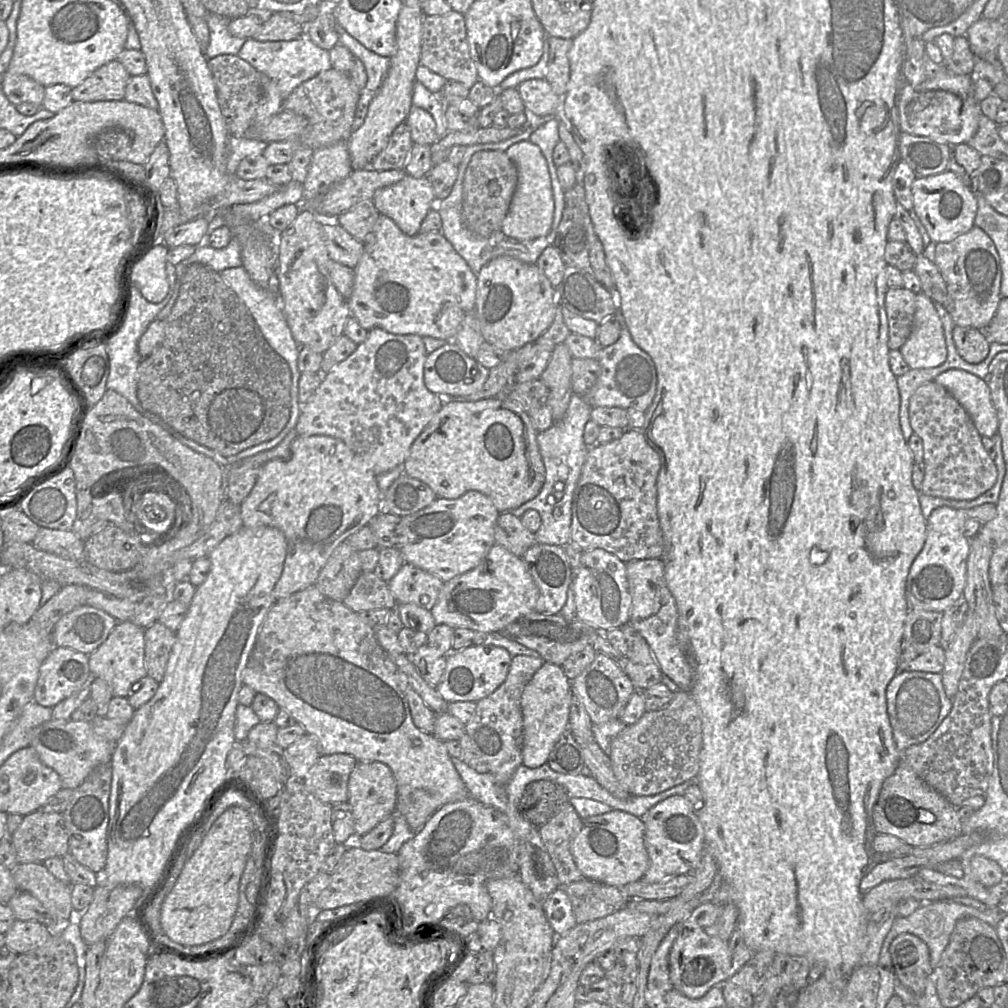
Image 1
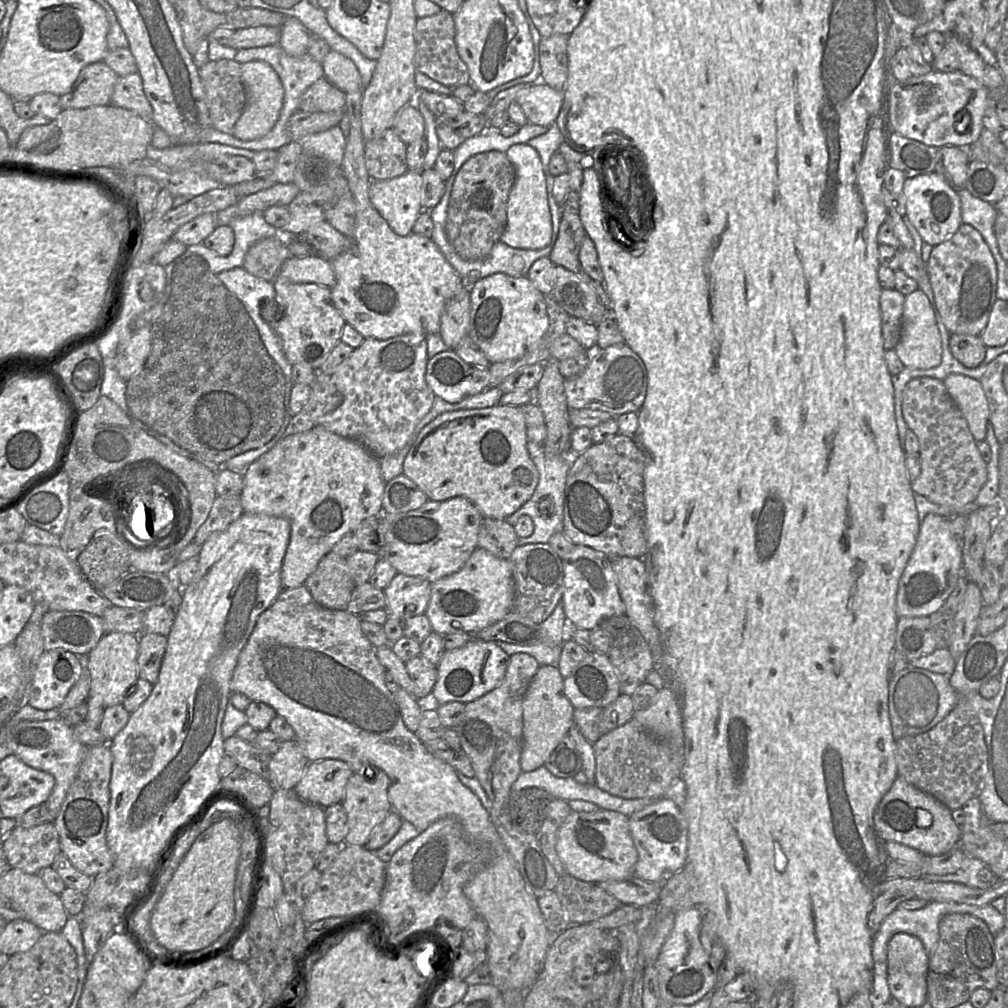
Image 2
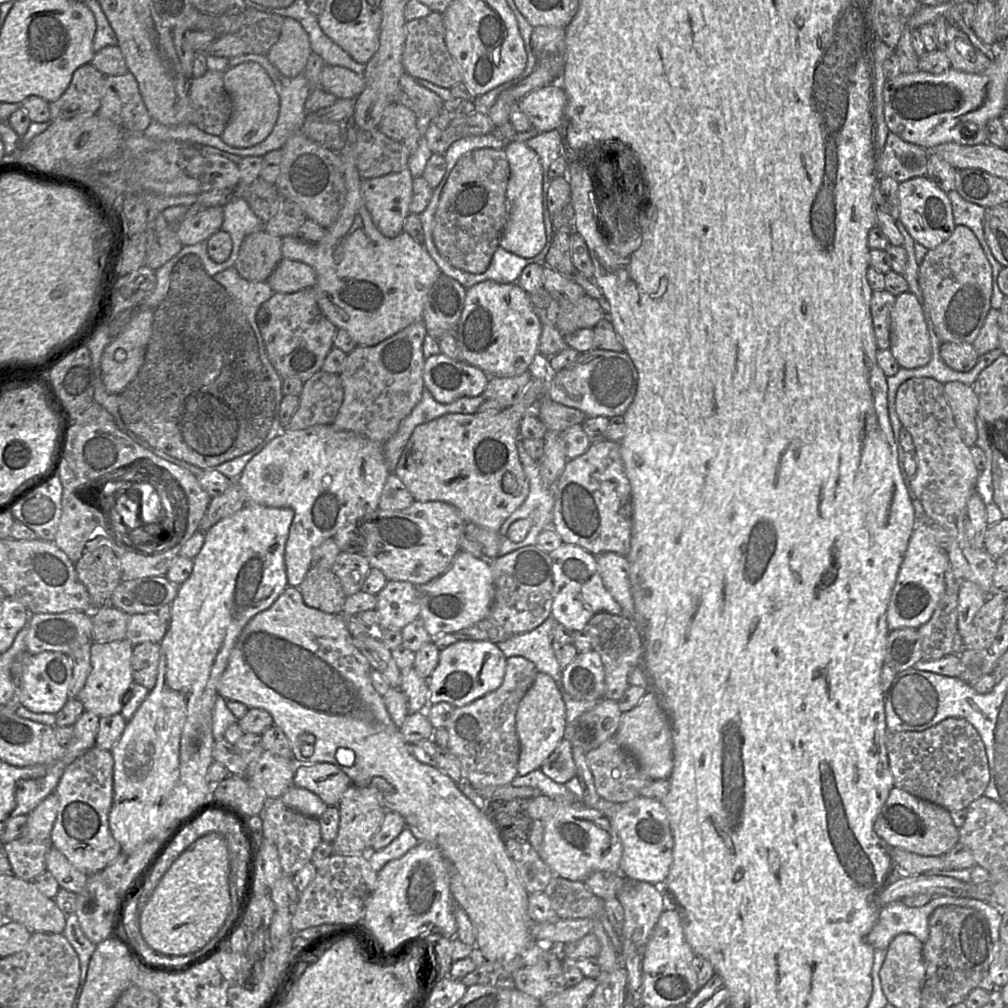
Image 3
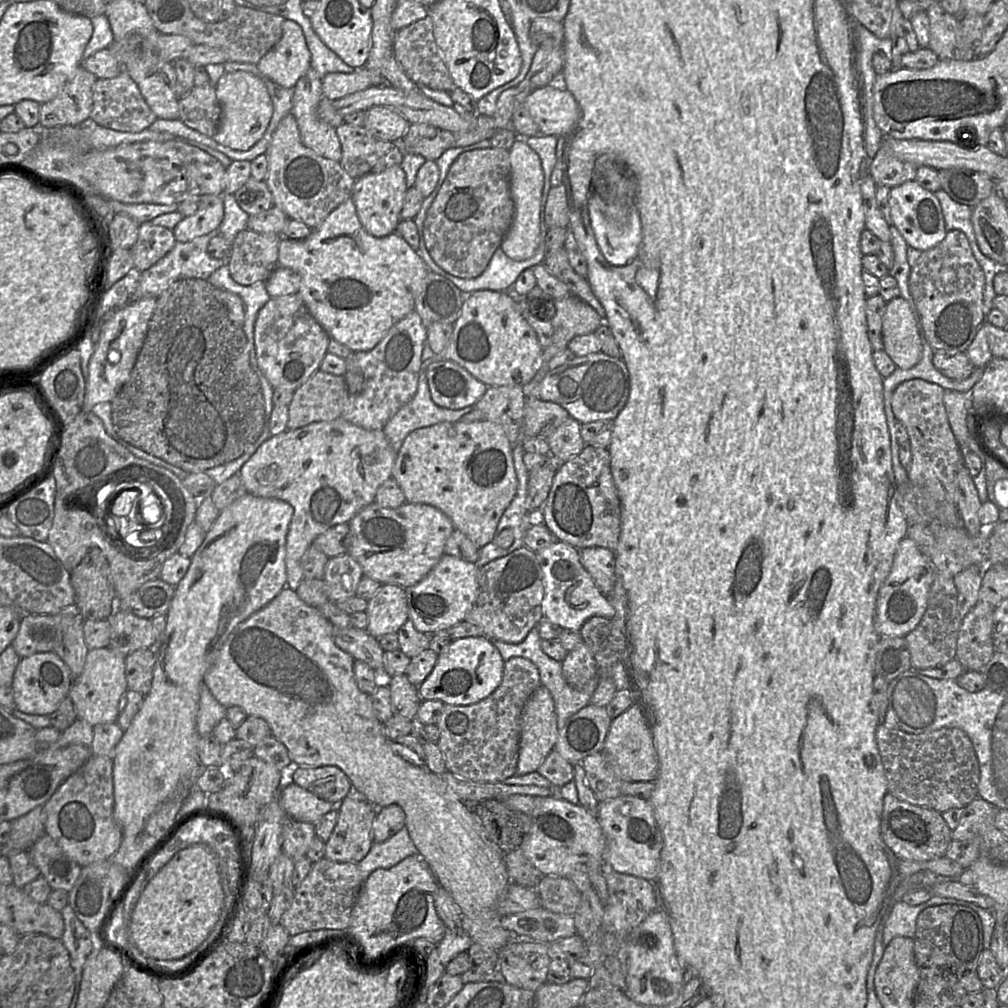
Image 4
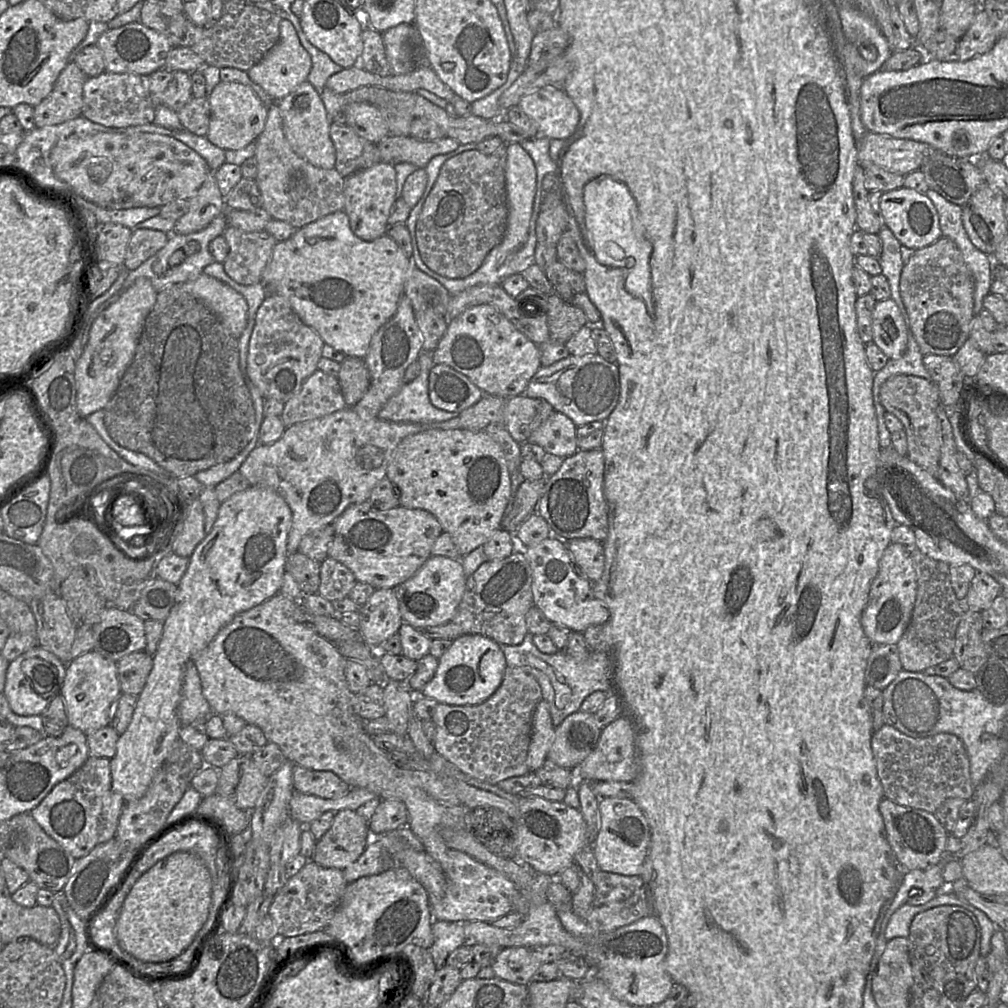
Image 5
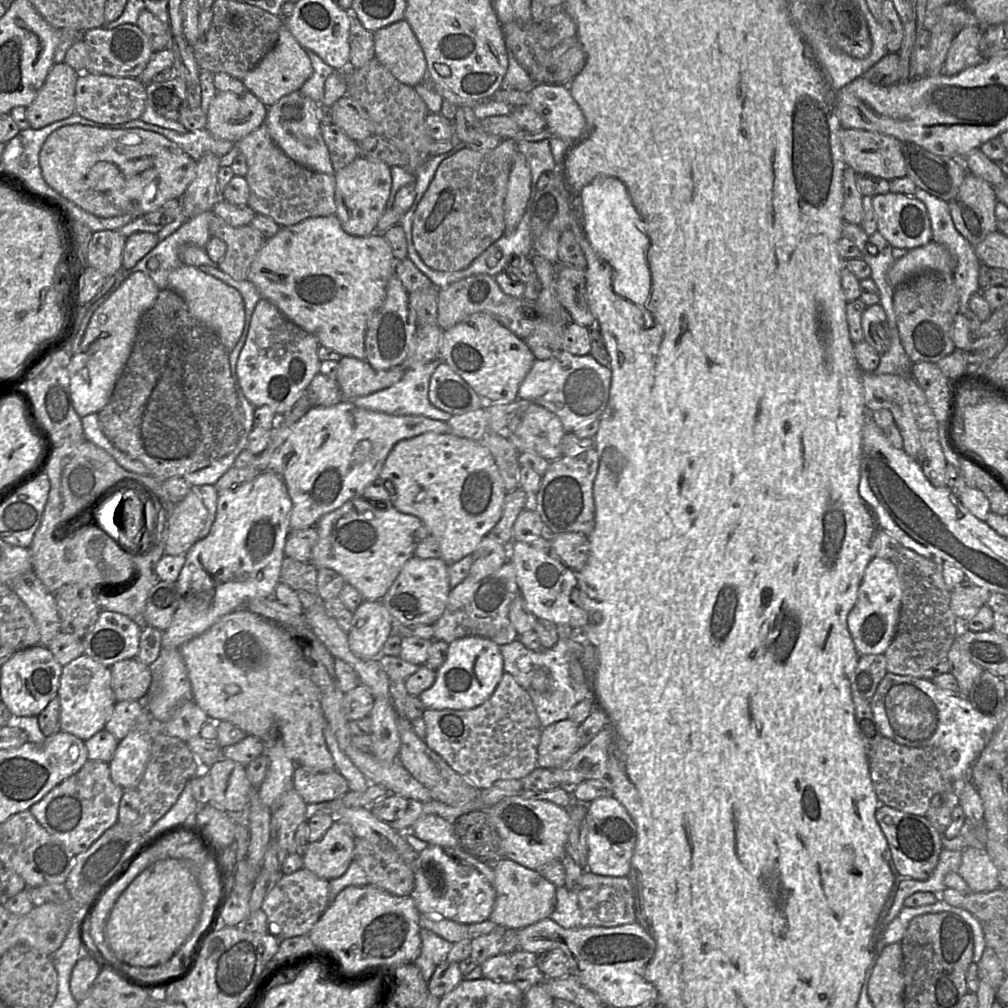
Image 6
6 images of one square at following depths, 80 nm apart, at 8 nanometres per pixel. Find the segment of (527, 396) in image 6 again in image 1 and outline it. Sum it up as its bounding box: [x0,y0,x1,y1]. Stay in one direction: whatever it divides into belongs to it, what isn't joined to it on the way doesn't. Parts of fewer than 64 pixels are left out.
[581,309,657,411]

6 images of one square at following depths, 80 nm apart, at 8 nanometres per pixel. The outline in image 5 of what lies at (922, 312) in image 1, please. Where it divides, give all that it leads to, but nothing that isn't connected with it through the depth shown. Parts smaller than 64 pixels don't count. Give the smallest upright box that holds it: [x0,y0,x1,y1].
[872,298,912,359]

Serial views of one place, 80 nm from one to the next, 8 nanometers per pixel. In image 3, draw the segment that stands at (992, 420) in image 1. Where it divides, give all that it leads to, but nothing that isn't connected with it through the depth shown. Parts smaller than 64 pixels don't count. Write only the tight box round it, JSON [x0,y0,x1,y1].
[943,381,978,447]

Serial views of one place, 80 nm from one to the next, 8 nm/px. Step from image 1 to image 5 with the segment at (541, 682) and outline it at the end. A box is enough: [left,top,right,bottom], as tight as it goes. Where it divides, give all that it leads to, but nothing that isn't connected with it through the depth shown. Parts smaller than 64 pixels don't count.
[526,699,555,772]

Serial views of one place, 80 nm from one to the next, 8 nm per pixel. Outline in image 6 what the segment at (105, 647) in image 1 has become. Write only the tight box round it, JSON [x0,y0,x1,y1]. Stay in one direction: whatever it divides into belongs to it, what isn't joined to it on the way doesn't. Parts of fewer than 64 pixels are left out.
[58,655,117,742]

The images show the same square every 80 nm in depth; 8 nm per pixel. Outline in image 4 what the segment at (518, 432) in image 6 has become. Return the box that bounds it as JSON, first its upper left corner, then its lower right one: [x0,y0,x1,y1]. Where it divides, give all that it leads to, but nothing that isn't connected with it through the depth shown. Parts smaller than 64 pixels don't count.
[546,417,586,463]

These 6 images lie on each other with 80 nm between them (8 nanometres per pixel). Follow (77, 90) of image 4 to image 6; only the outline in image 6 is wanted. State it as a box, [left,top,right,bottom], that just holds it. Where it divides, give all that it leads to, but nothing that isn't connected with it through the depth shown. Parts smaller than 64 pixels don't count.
[26,62,79,129]

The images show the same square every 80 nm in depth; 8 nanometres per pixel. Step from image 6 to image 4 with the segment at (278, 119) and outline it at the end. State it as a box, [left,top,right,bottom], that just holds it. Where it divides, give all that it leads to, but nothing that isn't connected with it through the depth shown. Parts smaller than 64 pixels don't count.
[290,68,342,161]

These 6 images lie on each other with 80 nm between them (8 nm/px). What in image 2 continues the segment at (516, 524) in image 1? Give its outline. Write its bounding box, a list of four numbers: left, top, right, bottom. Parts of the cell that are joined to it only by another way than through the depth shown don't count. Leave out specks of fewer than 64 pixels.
[478,517,519,559]

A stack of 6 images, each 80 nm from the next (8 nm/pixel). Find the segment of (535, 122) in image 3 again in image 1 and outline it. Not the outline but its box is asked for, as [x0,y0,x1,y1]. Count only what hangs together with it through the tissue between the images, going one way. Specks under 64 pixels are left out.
[517,78,561,116]

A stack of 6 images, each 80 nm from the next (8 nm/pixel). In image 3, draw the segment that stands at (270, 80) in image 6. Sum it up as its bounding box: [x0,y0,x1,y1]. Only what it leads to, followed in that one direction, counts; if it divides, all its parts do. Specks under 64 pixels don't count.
[266,18,312,78]

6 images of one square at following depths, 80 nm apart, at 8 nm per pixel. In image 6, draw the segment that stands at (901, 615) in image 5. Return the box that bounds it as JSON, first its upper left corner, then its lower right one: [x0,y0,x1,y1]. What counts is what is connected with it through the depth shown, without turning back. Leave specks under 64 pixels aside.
[847,557,902,655]

